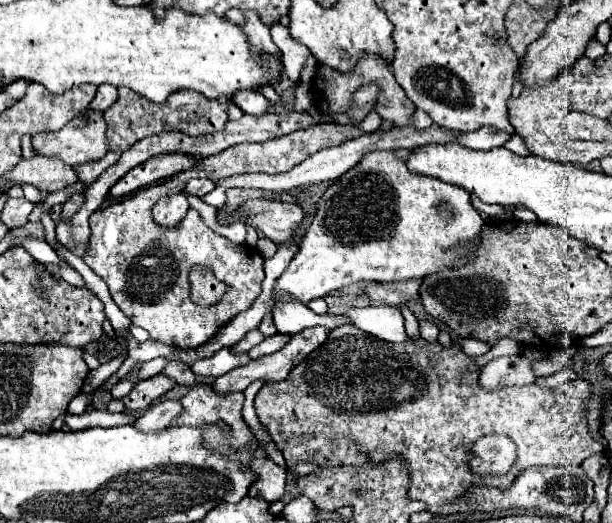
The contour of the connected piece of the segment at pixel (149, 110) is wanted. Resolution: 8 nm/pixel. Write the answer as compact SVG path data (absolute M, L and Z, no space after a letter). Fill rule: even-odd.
M118 88L118 94L120 96L112 104L112 108L108 108L104 112L104 118L108 122L108 138L110 138L108 154L102 160L74 166L78 172L78 180L84 182L86 186L90 186L108 166L116 164L124 150L128 150L132 144L136 144L138 140L142 140L146 136L154 136L164 130L178 130L178 132L184 132L190 136L210 134L210 132L222 130L228 120L226 118L226 108L230 104L228 100L208 100L206 96L200 96L200 92L192 92L192 90L180 90L172 96L168 96L168 100L164 104L152 104L150 100L144 100L144 96L132 92L130 88Z

